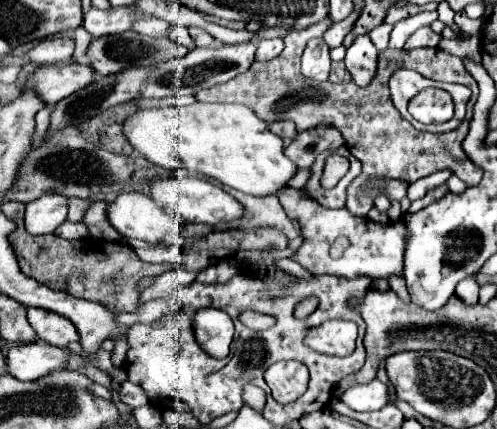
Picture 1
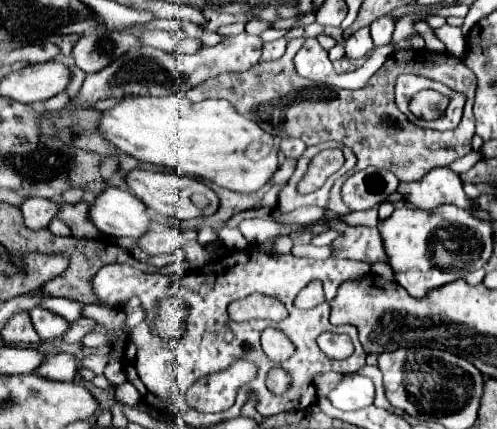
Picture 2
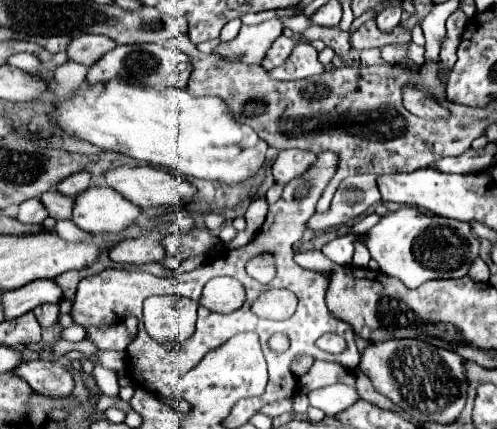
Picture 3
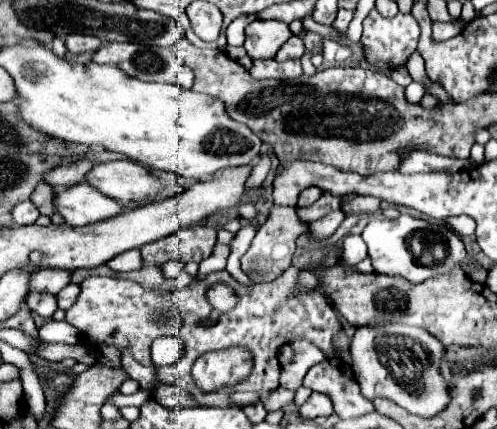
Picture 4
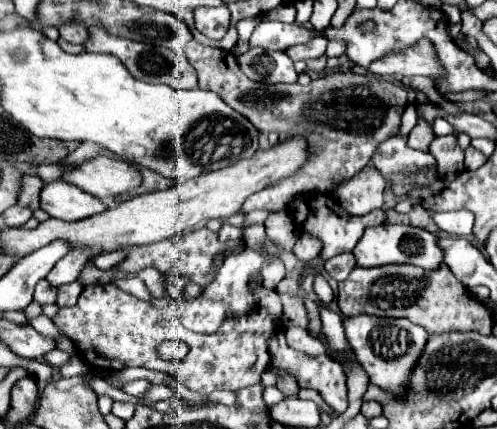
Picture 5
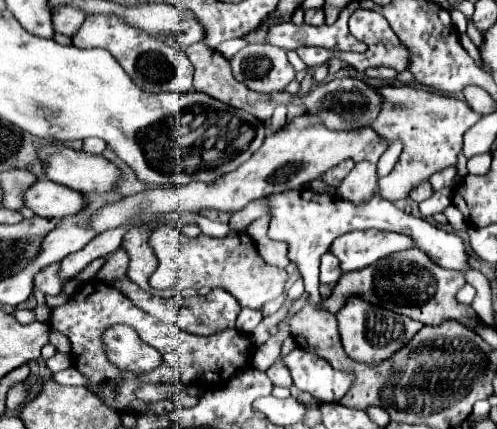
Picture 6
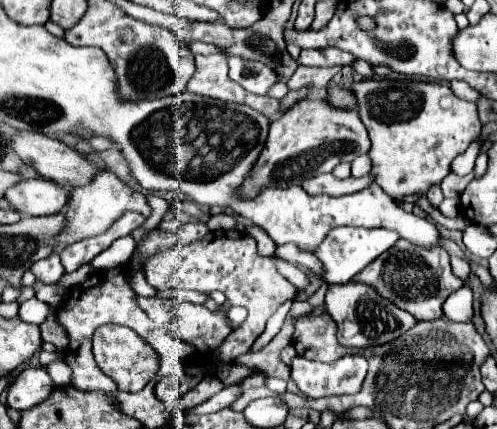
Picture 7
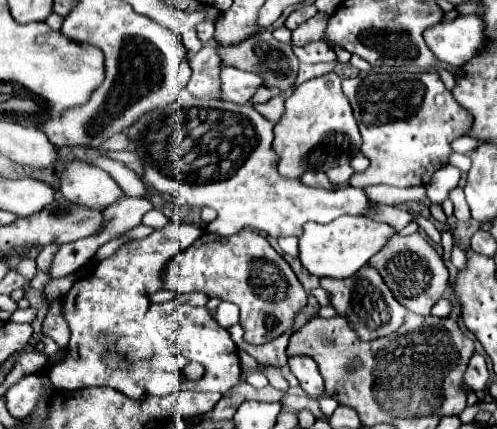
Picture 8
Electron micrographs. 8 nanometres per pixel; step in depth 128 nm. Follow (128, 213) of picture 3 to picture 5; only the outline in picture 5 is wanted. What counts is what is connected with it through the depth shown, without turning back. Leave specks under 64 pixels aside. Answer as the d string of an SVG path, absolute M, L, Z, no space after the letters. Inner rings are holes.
M62 180L44 184L40 192L40 208L48 212L50 218L60 218L68 222L82 220L106 210L100 198Z

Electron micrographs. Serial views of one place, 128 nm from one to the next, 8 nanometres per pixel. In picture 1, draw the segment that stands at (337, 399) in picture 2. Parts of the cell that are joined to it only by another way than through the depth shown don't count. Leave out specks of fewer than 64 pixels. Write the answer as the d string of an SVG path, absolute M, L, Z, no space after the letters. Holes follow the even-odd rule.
M372 380L368 384L354 384L346 392L342 392L340 400L356 412L380 410L388 404L388 388L380 380Z

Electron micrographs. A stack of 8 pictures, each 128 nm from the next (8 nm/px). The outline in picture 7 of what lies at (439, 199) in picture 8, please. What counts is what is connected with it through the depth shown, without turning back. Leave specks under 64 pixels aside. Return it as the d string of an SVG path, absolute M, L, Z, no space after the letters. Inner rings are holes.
M470 144L464 154L460 154L458 158L454 158L454 162L452 162L452 172L458 174L458 176L470 174L472 168L474 168L474 160L476 160L476 156L478 156L478 150L480 150L480 144Z

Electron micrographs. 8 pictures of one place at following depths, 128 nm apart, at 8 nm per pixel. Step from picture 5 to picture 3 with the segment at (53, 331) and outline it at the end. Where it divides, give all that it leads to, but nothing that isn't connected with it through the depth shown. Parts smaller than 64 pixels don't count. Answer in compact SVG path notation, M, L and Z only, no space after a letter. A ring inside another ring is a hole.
M68 326L68 328L62 328L60 336L62 336L64 340L78 342L78 340L84 340L84 338L86 338L86 332L84 332L84 328L80 328L80 326Z

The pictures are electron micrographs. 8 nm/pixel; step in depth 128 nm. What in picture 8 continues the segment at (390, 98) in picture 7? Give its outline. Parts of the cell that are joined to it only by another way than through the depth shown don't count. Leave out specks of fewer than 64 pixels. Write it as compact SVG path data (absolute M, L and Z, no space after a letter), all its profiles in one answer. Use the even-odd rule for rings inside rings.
M394 72L344 78L342 90L362 134L360 152L370 160L368 170L350 178L350 184L356 188L368 184L388 184L396 188L428 184L430 176L446 166L452 154L450 142L470 128L468 112L456 104L436 72Z

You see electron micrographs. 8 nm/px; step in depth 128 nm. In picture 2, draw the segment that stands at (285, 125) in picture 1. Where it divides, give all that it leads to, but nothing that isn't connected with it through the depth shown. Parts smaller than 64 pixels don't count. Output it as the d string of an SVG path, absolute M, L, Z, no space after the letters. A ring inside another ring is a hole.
M282 138L280 142L280 150L284 158L290 158L290 160L298 160L302 156L302 148L306 148L306 144L296 138Z

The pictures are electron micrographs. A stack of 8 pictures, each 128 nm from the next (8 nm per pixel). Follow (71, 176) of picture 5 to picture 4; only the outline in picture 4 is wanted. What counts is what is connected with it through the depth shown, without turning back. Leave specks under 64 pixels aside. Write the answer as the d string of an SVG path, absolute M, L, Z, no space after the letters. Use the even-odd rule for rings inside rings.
M110 160L96 164L86 174L84 182L118 202L144 202L164 188L158 178L132 160Z

